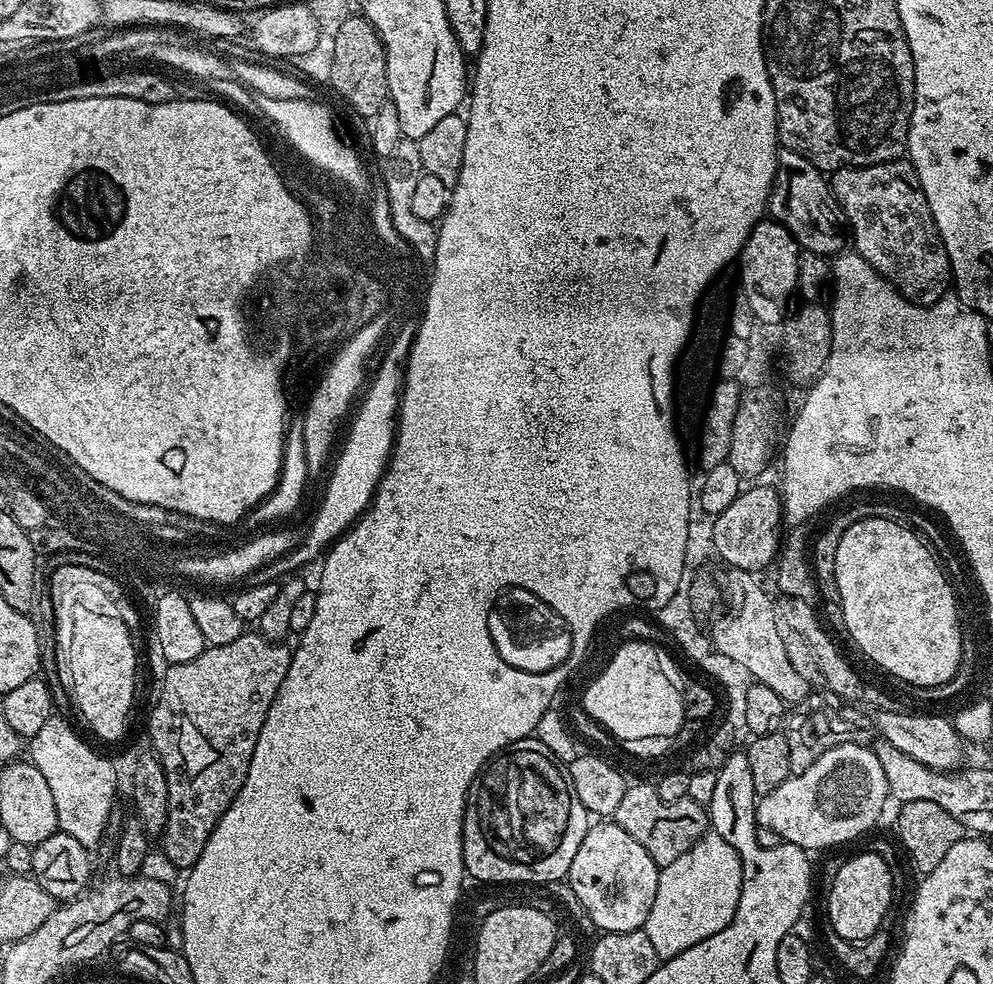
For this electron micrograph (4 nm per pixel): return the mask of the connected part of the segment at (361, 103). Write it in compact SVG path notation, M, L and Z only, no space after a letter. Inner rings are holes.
M362 14L352 15L345 15L336 28L328 76L332 79L333 90L353 108L351 111L355 115L367 118L378 113L382 104L390 100L386 54L384 44L373 24Z

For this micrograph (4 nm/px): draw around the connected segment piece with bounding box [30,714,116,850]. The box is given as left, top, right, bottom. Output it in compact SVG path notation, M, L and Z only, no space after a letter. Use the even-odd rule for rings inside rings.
M54 714L38 730L38 734L31 737L32 756L30 762L38 770L42 770L42 778L50 786L50 794L54 794L54 806L58 809L59 831L70 834L70 838L78 838L90 850L95 849L95 844L104 836L108 828L108 819L112 816L112 803L116 800L116 768L100 752L95 752L60 714Z

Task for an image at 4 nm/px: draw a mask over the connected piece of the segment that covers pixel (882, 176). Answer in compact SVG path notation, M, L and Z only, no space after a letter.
M901 158L881 164L867 164L861 168L839 168L837 172L831 173L830 183L834 198L844 212L850 244L856 253L866 258L866 262L874 266L879 276L883 276L900 295L912 303L927 306L941 300L953 283L952 263L911 160Z

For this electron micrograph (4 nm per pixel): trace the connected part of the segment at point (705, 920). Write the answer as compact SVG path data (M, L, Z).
M705 834L682 858L674 858L674 862L661 867L654 906L650 906L642 931L650 938L661 961L674 958L729 924L741 890L742 862L734 846L718 835Z

